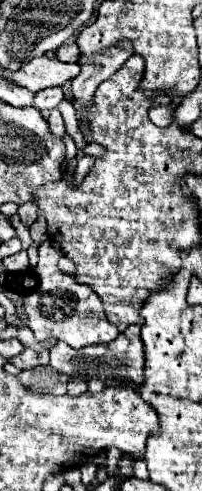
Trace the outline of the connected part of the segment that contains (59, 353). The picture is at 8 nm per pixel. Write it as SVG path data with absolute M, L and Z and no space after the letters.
M129 325L129 329L125 329L125 333L121 333L115 341L111 343L103 343L103 345L87 345L83 349L73 349L69 347L65 341L57 341L51 347L51 367L59 373L69 375L71 379L101 379L105 383L113 381L121 381L121 383L135 383L141 385L143 381L143 365L145 365L145 351L143 351L143 341L139 335L141 327L139 325Z

